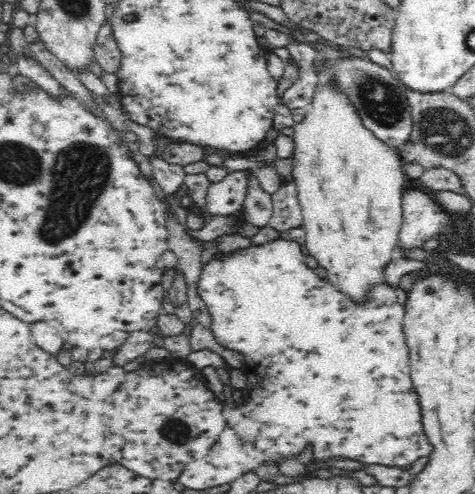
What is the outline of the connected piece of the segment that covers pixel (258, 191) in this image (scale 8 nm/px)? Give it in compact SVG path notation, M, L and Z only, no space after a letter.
M253 171L248 179L248 190L242 203L243 217L247 223L258 228L269 225L272 216L273 202L268 192L264 191L261 182L254 176Z

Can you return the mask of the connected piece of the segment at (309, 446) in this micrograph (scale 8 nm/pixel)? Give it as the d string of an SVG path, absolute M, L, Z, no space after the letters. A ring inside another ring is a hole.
M280 237L209 261L202 267L197 282L198 294L210 313L210 329L215 339L224 348L244 354L248 372L260 376L260 388L256 388L256 376L250 376L252 384L242 389L244 402L232 408L260 422L262 432L266 430L266 436L272 438L270 446L266 446L266 436L254 440L260 460L258 466L262 462L274 464L280 456L292 458L292 454L314 450L314 446L318 446L316 456L320 460L326 456L350 456L366 464L378 462L386 466L406 466L412 460L428 456L432 446L422 432L418 398L408 370L409 350L402 328L404 303L398 302L404 298L403 294L383 284L375 291L376 296L366 300L362 308L350 308L350 304L342 304L337 288L330 283L322 284L322 279L304 263L305 257L298 242ZM282 372L286 372L286 380L280 380Z

